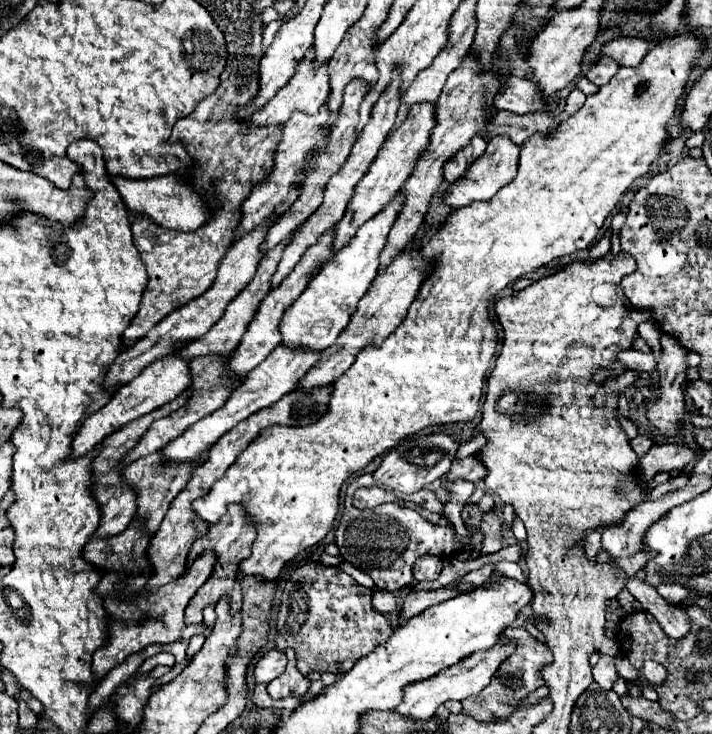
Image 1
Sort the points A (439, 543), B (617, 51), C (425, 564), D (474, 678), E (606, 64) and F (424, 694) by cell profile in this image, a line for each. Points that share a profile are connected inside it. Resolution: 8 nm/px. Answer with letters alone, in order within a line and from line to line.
A
B
C
D F
E

